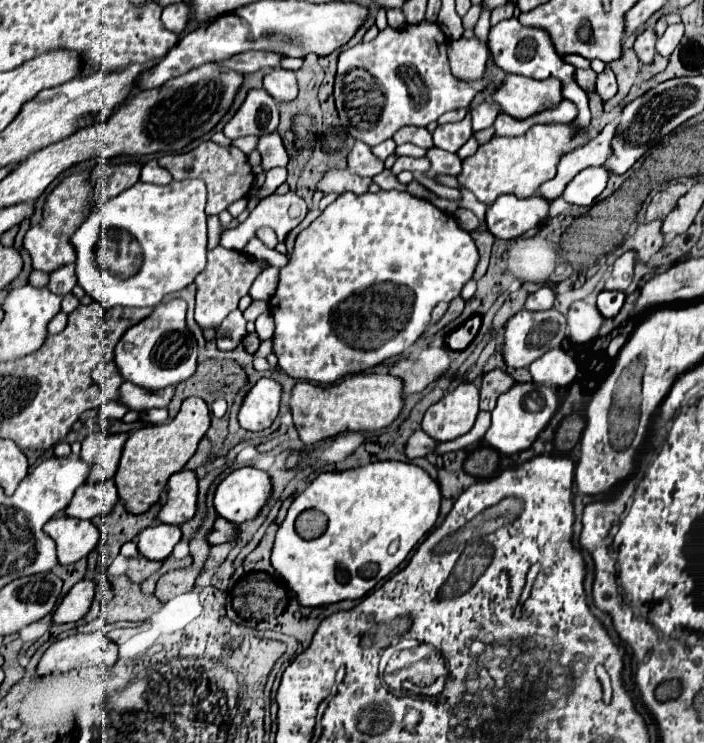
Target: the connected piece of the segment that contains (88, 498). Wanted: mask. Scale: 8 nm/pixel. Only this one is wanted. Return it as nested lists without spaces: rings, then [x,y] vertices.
[[[106,480],[104,484],[84,484],[76,490],[72,502],[66,508],[68,516],[80,518],[80,520],[92,520],[100,514],[112,512],[112,508],[120,502],[118,490],[112,480]]]

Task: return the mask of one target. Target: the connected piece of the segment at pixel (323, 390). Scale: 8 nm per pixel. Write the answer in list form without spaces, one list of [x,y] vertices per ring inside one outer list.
[[[354,374],[328,386],[298,382],[292,390],[290,408],[294,426],[304,444],[316,444],[340,432],[382,430],[390,426],[404,408],[404,382],[396,380],[392,374]]]

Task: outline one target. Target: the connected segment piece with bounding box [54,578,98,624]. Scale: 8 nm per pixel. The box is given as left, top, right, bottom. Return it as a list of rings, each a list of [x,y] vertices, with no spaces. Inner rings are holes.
[[[86,578],[86,580],[80,580],[78,584],[74,584],[74,588],[68,592],[68,596],[56,608],[54,622],[62,624],[62,622],[76,622],[76,620],[84,618],[96,598],[96,588],[98,588],[98,582],[92,578]]]

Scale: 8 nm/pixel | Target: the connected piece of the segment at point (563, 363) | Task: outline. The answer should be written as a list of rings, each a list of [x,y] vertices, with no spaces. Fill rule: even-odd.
[[[554,348],[540,356],[540,360],[534,360],[530,364],[530,374],[536,384],[546,384],[546,386],[566,386],[576,378],[576,362],[562,350]]]

